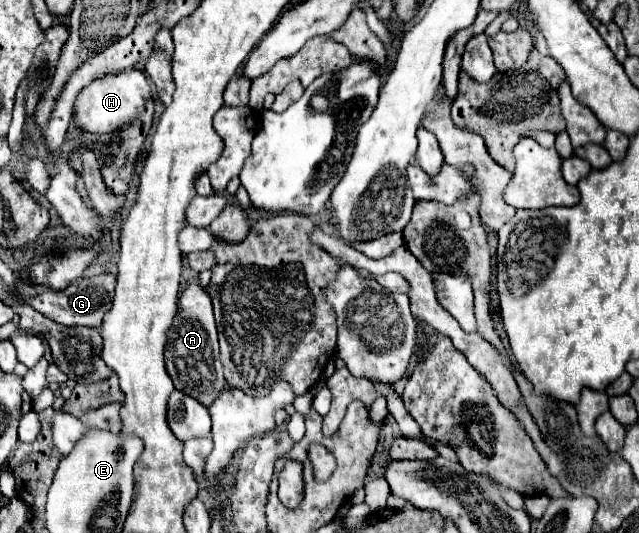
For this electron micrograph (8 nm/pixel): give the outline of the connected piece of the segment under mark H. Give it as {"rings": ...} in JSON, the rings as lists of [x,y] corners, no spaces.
{"rings":[[[127,69],[117,75],[105,75],[79,91],[73,105],[73,123],[81,133],[107,135],[121,129],[125,123],[133,123],[149,99],[151,87],[147,83],[147,77],[139,69]]]}

